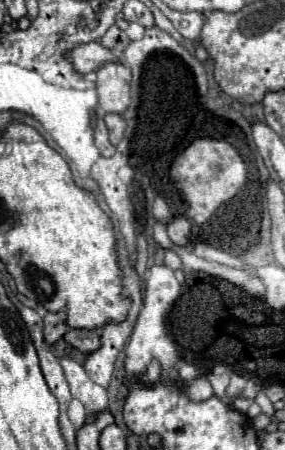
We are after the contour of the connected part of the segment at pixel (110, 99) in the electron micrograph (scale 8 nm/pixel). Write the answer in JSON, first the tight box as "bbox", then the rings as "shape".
{"bbox":[95,63,131,113],"shape":[[[107,63],[95,71],[101,113],[123,113],[131,105],[131,69]]]}

